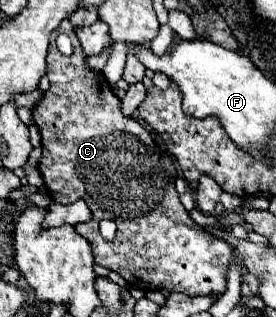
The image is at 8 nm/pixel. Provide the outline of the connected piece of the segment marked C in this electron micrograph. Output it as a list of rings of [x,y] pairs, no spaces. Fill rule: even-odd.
[[[62,20],[56,34],[52,34],[46,58],[46,76],[50,80],[50,88],[42,102],[32,110],[32,120],[38,124],[42,134],[42,158],[38,168],[50,198],[60,204],[76,200],[84,200],[88,204],[92,220],[86,224],[76,224],[76,232],[90,242],[94,262],[118,272],[130,286],[140,290],[166,288],[188,296],[222,296],[226,292],[226,276],[234,260],[234,248],[224,240],[210,236],[202,226],[192,222],[174,188],[174,160],[162,148],[156,148],[152,134],[140,122],[122,116],[120,98],[114,96],[106,78],[100,72],[90,70],[84,60],[86,56],[80,48],[80,42],[76,40],[72,24]],[[62,32],[74,36],[72,56],[64,56],[56,48],[56,36]],[[102,218],[110,218],[118,226],[116,238],[112,242],[106,242],[98,232],[98,222]]]

